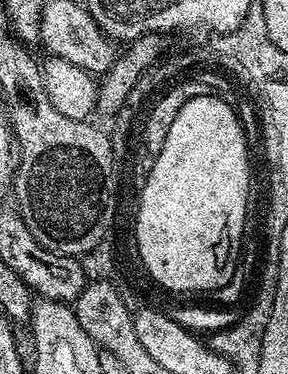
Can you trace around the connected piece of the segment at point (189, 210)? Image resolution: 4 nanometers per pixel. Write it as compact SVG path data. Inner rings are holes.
M201 95L189 100L177 112L173 124L169 124L167 143L160 148L161 157L153 164L151 181L145 184L143 193L143 214L137 215L137 244L143 246L143 259L151 266L154 278L159 278L159 288L166 290L214 290L222 291L221 283L227 284L232 275L231 260L235 258L235 242L239 242L239 222L243 222L243 194L247 194L247 162L243 162L245 136L239 123L236 107L227 102L226 97Z

